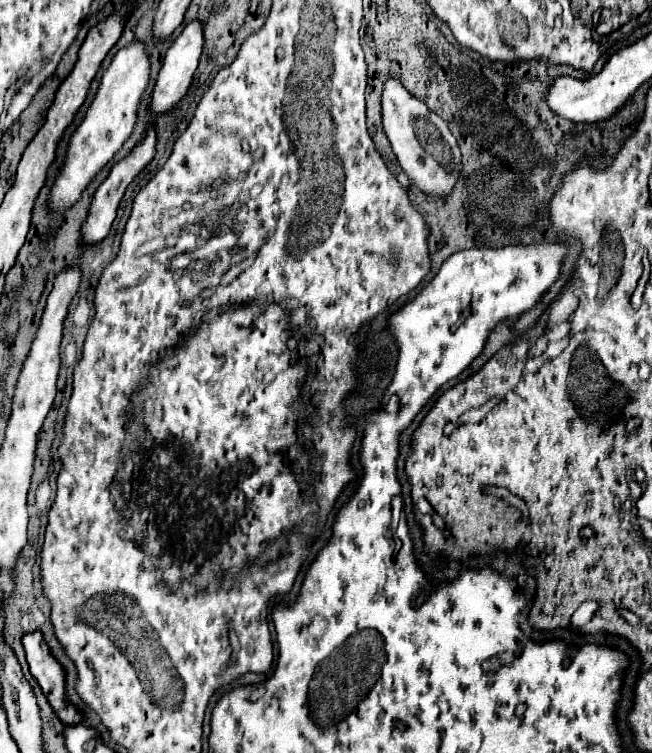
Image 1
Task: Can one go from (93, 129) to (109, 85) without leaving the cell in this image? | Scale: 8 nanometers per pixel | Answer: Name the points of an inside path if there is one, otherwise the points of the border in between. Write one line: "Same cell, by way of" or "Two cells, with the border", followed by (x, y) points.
Same cell, by way of (100, 107)

